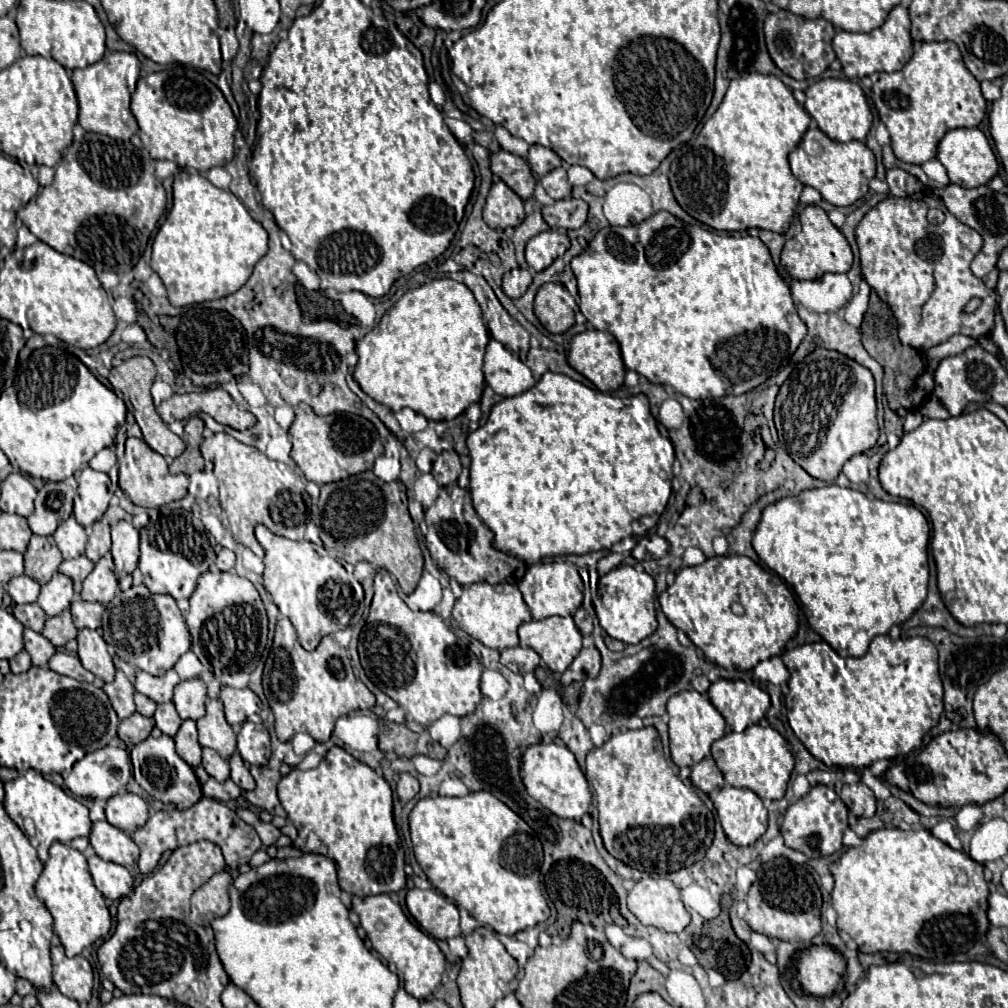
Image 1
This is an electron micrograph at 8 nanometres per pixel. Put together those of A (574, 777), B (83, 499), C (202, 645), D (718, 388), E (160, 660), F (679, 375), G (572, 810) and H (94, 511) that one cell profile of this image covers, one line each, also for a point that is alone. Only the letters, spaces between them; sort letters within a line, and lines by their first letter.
A G
B H
C
D F
E

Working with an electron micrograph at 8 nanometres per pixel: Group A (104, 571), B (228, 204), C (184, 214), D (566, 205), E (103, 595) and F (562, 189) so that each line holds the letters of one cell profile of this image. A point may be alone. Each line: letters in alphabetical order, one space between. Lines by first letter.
A E
B C
D
F

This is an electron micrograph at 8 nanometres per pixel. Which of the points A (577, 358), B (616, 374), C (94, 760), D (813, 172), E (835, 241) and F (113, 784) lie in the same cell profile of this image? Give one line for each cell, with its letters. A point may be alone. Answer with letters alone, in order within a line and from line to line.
A B
C F
D
E

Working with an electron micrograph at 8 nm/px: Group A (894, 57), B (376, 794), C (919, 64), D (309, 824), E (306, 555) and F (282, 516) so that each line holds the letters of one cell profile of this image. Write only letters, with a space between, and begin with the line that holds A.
A
B D
C
E
F

